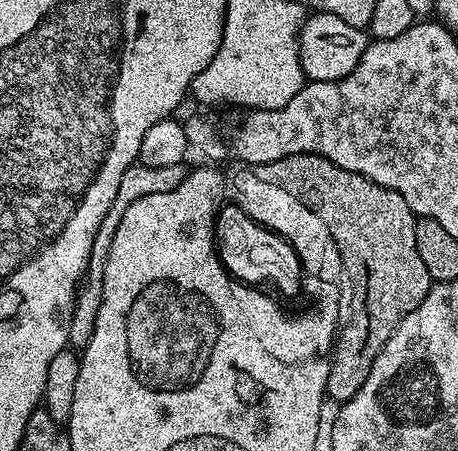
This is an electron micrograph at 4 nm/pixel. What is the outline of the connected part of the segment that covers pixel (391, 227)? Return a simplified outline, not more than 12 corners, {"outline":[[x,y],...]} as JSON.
{"outline":[[320,155],[256,163],[321,217],[351,282],[326,398],[365,385],[431,292],[401,193]]}

